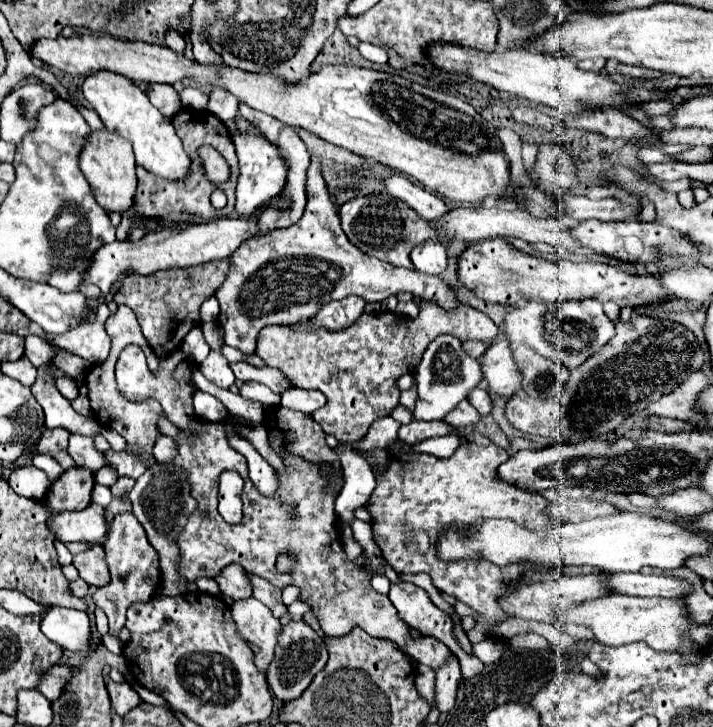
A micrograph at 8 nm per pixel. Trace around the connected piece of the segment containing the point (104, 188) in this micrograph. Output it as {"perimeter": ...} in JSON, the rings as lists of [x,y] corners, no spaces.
{"perimeter":[[[99,130],[91,132],[89,142],[85,152],[79,156],[79,166],[85,174],[85,178],[91,184],[93,196],[103,206],[103,210],[125,214],[133,206],[133,196],[137,188],[137,178],[135,178],[135,158],[133,158],[133,148],[129,140],[119,138],[117,134],[111,134],[109,130]]]}

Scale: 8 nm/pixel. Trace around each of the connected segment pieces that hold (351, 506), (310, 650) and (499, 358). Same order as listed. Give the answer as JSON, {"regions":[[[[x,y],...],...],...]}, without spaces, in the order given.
{"regions":[[[[327,436],[327,446],[337,452],[345,476],[345,484],[335,500],[335,512],[343,522],[349,524],[355,520],[353,512],[367,504],[375,488],[375,474],[365,458],[351,458],[351,452],[337,450],[339,442],[335,436]]],[[[291,620],[289,624],[285,624],[279,632],[275,658],[267,670],[267,682],[269,682],[271,692],[285,704],[299,698],[307,690],[307,686],[311,684],[313,676],[325,666],[325,662],[327,662],[325,654],[327,654],[325,642],[303,620],[299,620],[299,622]]],[[[499,340],[487,348],[481,358],[481,372],[481,386],[503,398],[513,396],[513,392],[521,384],[521,374],[517,372],[517,368],[513,368],[511,348],[509,344],[505,344],[505,340]]]]}

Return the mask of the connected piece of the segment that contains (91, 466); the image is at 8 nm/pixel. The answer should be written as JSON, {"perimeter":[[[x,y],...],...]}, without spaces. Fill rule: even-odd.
{"perimeter":[[[71,434],[69,438],[69,454],[75,460],[75,466],[87,468],[91,472],[101,470],[103,466],[109,464],[109,460],[105,458],[103,452],[99,452],[93,444],[95,434],[91,436],[81,436],[81,434]]]}

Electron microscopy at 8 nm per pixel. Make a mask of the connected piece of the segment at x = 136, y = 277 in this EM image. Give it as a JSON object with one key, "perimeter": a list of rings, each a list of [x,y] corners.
{"perimeter":[[[223,258],[191,268],[169,268],[151,276],[127,272],[117,292],[113,294],[113,300],[115,304],[125,304],[135,312],[147,344],[162,359],[181,346],[181,340],[187,336],[191,328],[201,324],[199,306],[207,298],[215,296],[217,288],[225,282],[225,276],[229,274],[229,268],[231,260]]]}

